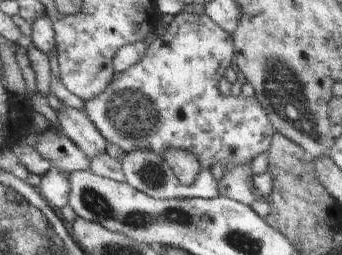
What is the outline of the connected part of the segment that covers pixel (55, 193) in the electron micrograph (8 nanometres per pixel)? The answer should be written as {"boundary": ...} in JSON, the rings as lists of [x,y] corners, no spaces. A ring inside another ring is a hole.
{"boundary":[[[50,169],[47,174],[41,177],[41,184],[38,189],[45,198],[47,204],[57,212],[57,208],[70,205],[70,173],[68,171],[59,171]]]}

